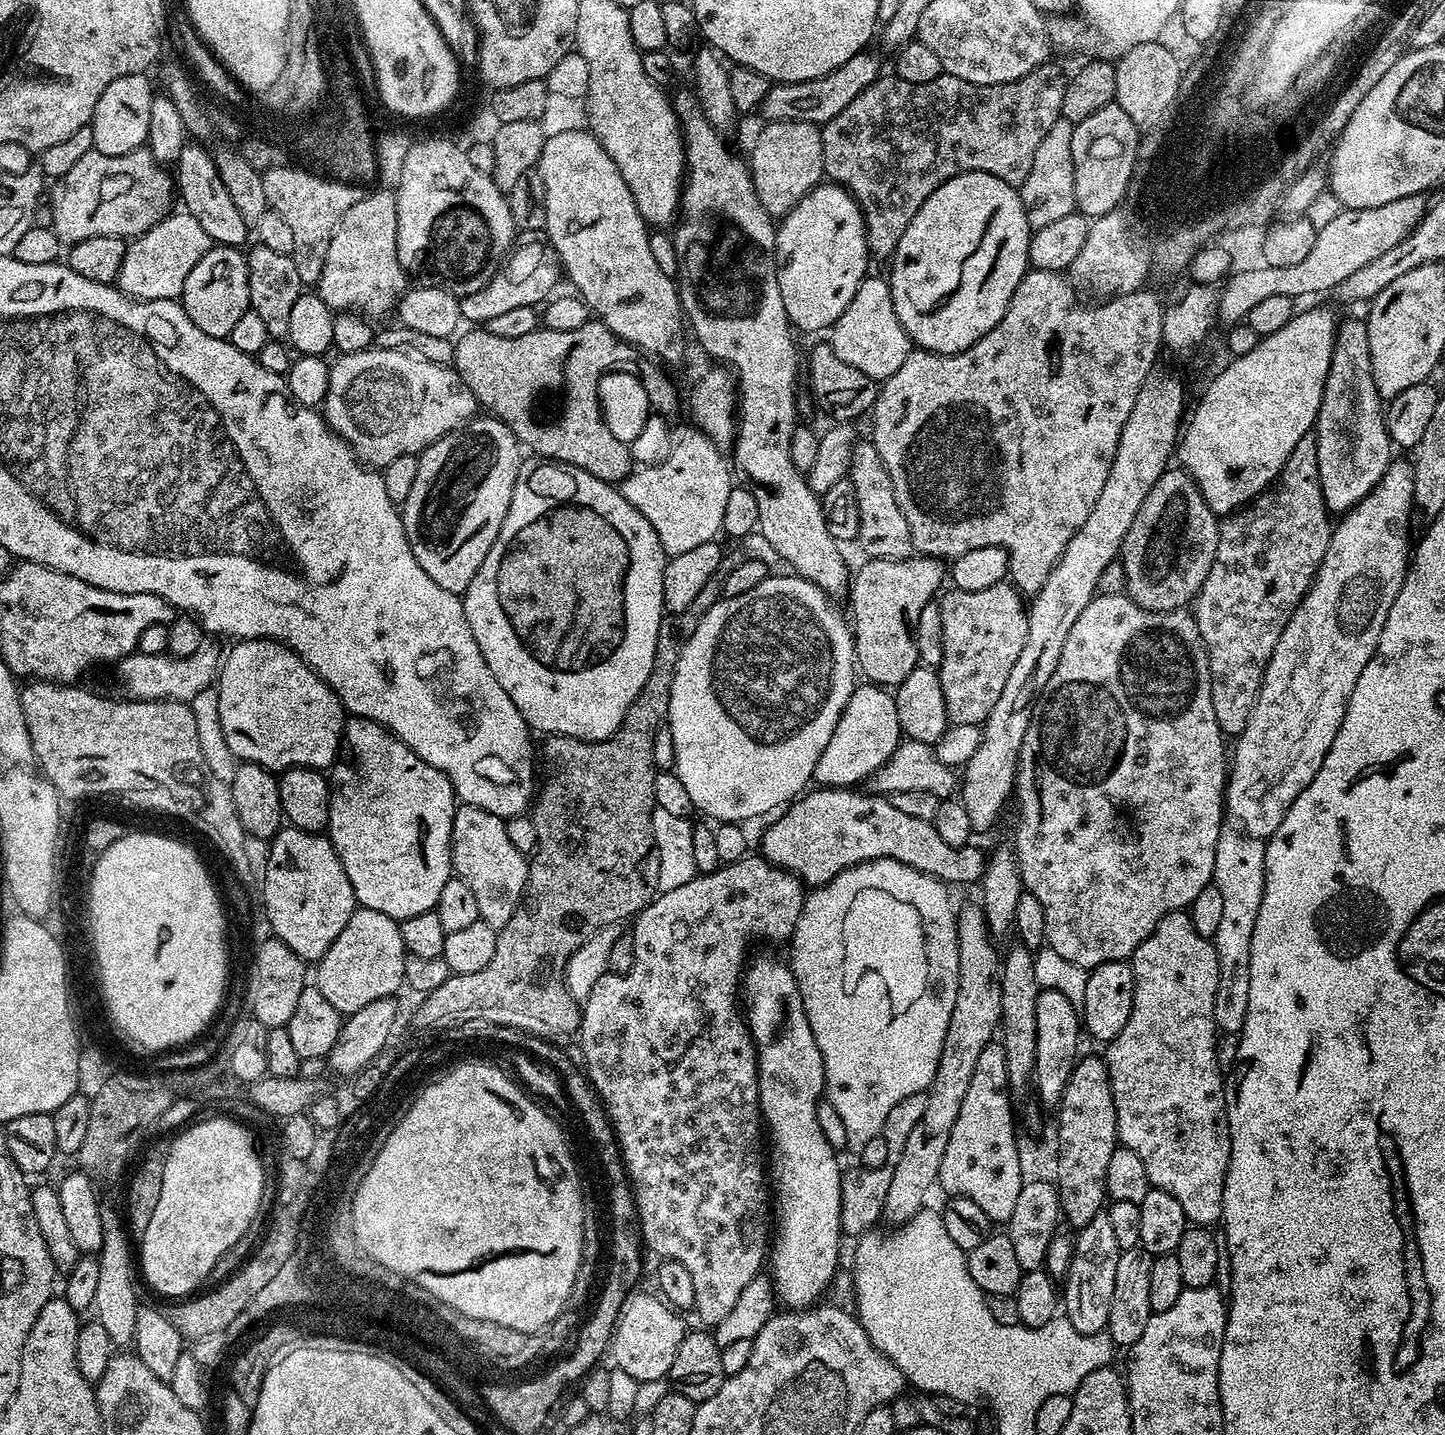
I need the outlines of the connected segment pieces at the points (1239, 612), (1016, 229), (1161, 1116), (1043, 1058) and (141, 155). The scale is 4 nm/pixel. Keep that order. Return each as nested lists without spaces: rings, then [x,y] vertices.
[[[1311,443],[1299,444],[1295,453],[1284,464],[1278,483],[1260,502],[1260,520],[1243,520],[1240,514],[1229,514],[1219,521],[1216,557],[1204,585],[1199,590],[1196,608],[1194,607],[1196,625],[1202,634],[1204,645],[1208,647],[1216,721],[1220,731],[1228,736],[1242,733],[1248,720],[1252,718],[1256,700],[1260,697],[1266,666],[1290,615],[1288,607],[1300,603],[1300,599],[1308,591],[1314,570],[1320,567],[1324,552],[1328,549],[1330,513],[1324,506],[1318,458]]]
[[[963,172],[950,178],[942,186],[938,186],[938,190],[934,190],[934,194],[930,194],[930,198],[926,198],[926,202],[922,202],[922,206],[918,206],[918,214],[914,214],[914,218],[910,218],[910,226],[906,226],[896,247],[896,253],[890,258],[890,264],[892,264],[890,283],[894,298],[894,310],[906,330],[909,341],[917,349],[925,352],[940,352],[943,356],[953,356],[955,352],[965,352],[967,348],[979,342],[1007,314],[1012,295],[1018,290],[1024,273],[1029,271],[1028,251],[1033,231],[1032,225],[1028,222],[1021,193],[1002,178],[992,176],[989,172]]]
[[[1187,911],[1168,912],[1132,951],[1130,963],[1136,983],[1132,1013],[1126,1026],[1122,1026],[1122,1034],[1106,1044],[1108,1077],[1116,1111],[1116,1138],[1123,1147],[1134,1150],[1142,1158],[1151,1187],[1174,1194],[1193,1225],[1212,1226],[1224,1215],[1224,1183],[1232,1145],[1226,1092],[1224,1096],[1225,1073],[1216,1057],[1216,1013],[1222,979],[1216,945],[1194,930]]]
[[[1041,989],[1036,999],[1036,1074],[1034,1082],[1041,1098],[1052,1104],[1059,1103],[1069,1080],[1072,1068],[1078,1059],[1078,1032],[1082,1024],[1078,1011],[1070,1000],[1054,989]]]
[[[147,146],[130,150],[126,154],[111,156],[98,151],[87,152],[66,170],[66,174],[55,181],[50,203],[53,210],[52,231],[61,245],[71,246],[95,236],[123,236],[135,238],[149,232],[158,221],[169,215],[174,200],[174,180],[169,169],[154,158]]]

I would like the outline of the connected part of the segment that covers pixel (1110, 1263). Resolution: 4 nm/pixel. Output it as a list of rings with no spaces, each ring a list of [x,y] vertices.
[[[1106,1214],[1095,1216],[1085,1228],[1079,1229],[1075,1237],[1076,1249],[1074,1258],[1070,1262],[1070,1270],[1066,1277],[1066,1283],[1062,1288],[1062,1308],[1066,1311],[1066,1318],[1084,1336],[1093,1337],[1103,1333],[1108,1326],[1110,1318],[1110,1298],[1114,1298],[1114,1273],[1118,1271],[1118,1258],[1121,1248],[1118,1246],[1118,1238],[1114,1238],[1114,1229],[1110,1226],[1110,1218]]]

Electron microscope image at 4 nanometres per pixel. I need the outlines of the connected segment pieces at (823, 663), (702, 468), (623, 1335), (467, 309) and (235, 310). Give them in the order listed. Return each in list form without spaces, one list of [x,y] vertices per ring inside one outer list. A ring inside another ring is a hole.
[[[769,575],[768,579],[754,586],[754,590],[746,590],[746,594],[737,596],[724,596],[717,601],[701,619],[693,636],[685,642],[685,649],[676,668],[670,696],[670,710],[666,721],[667,727],[672,727],[672,744],[676,747],[674,772],[691,794],[695,807],[705,808],[710,815],[717,816],[717,821],[720,822],[745,822],[744,820],[750,819],[751,816],[760,816],[763,812],[778,807],[779,804],[787,805],[795,801],[809,787],[808,780],[810,784],[816,771],[818,758],[822,750],[826,750],[826,742],[830,742],[844,713],[844,707],[852,697],[854,687],[852,675],[857,675],[858,668],[856,645],[849,625],[847,628],[843,618],[828,605],[829,597],[821,588],[802,576],[787,575]]]
[[[691,431],[675,443],[665,461],[653,467],[641,467],[638,470],[641,472],[633,471],[619,485],[626,502],[633,504],[654,526],[669,557],[686,554],[686,550],[694,550],[694,546],[713,543],[716,535],[721,535],[726,502],[734,487],[728,464],[724,461],[725,453],[703,432]],[[695,500],[700,509],[684,512],[684,507]],[[708,500],[712,503],[712,512],[704,509]]]
[[[633,1291],[622,1306],[616,1322],[613,1336],[616,1339],[616,1346],[610,1351],[611,1359],[615,1360],[616,1367],[633,1376],[637,1382],[660,1379],[663,1381],[678,1354],[678,1346],[684,1341],[686,1335],[686,1327],[684,1328],[683,1322],[675,1315],[679,1316],[659,1295],[653,1294],[651,1296],[648,1292]]]
[[[528,238],[525,244],[517,243],[507,253],[508,261],[493,274],[489,284],[485,283],[477,292],[467,293],[460,300],[460,314],[465,321],[487,322],[498,314],[506,314],[506,310],[514,310],[517,306],[536,306],[539,300],[544,302],[552,296],[552,291],[562,280],[560,255],[547,239],[530,239],[534,238]]]
[[[213,246],[186,278],[182,303],[190,322],[194,322],[202,334],[231,337],[238,318],[250,311],[247,259],[240,251],[236,246]]]

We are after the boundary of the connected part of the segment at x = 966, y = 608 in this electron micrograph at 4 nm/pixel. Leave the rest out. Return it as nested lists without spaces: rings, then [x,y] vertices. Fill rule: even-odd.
[[[1008,582],[986,586],[984,590],[951,591],[948,593],[945,591],[938,600],[944,639],[942,654],[948,658],[948,666],[940,664],[938,668],[946,698],[946,710],[948,719],[953,725],[980,726],[985,723],[998,698],[1001,697],[1014,662],[1018,662],[1022,648],[1027,645],[1029,613],[1026,611],[1026,604],[1024,608],[1023,602],[1020,601],[1021,593]]]

